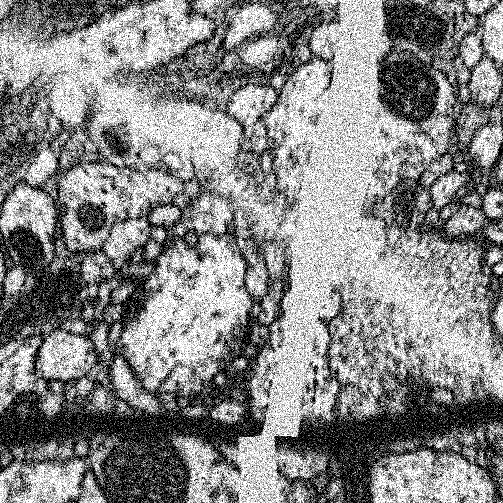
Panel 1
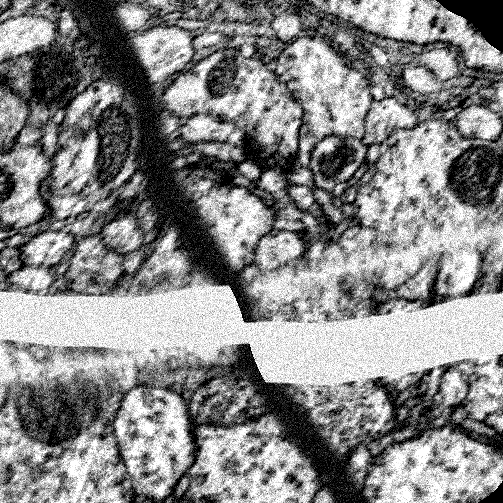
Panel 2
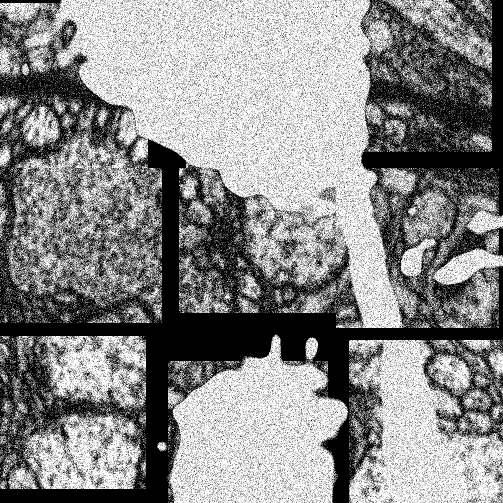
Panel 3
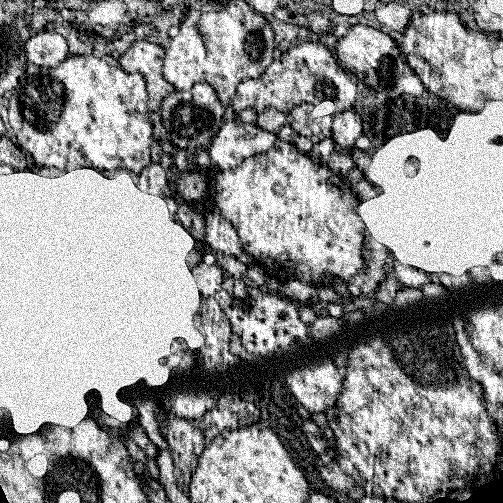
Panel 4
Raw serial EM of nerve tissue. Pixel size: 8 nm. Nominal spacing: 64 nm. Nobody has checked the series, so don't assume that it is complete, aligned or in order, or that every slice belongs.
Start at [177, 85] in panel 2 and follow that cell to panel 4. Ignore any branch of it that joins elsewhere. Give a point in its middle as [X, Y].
[310, 72]

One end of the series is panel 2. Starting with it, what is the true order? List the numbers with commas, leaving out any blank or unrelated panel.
2, 3, 1, 4

